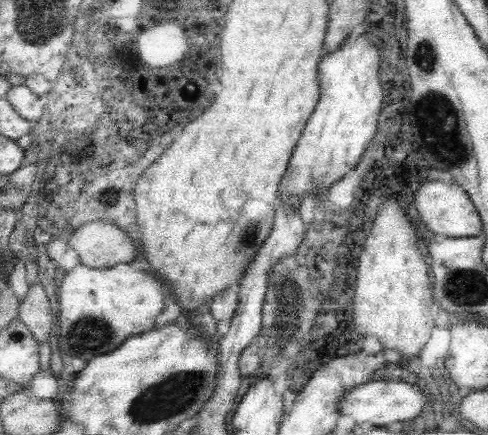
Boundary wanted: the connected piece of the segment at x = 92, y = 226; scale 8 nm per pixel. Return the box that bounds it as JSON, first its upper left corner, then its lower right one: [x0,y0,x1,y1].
[65,221,138,266]

